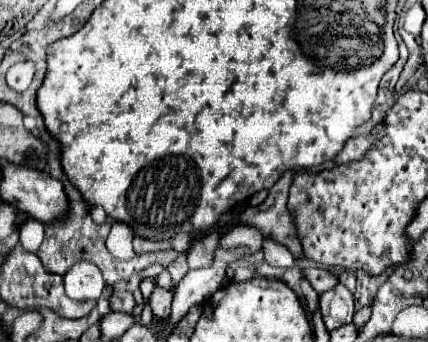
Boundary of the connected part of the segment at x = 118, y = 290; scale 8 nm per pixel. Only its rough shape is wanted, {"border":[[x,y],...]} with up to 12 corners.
{"border":[[125,282],[115,284],[111,308],[133,314],[135,298],[125,288]]}

